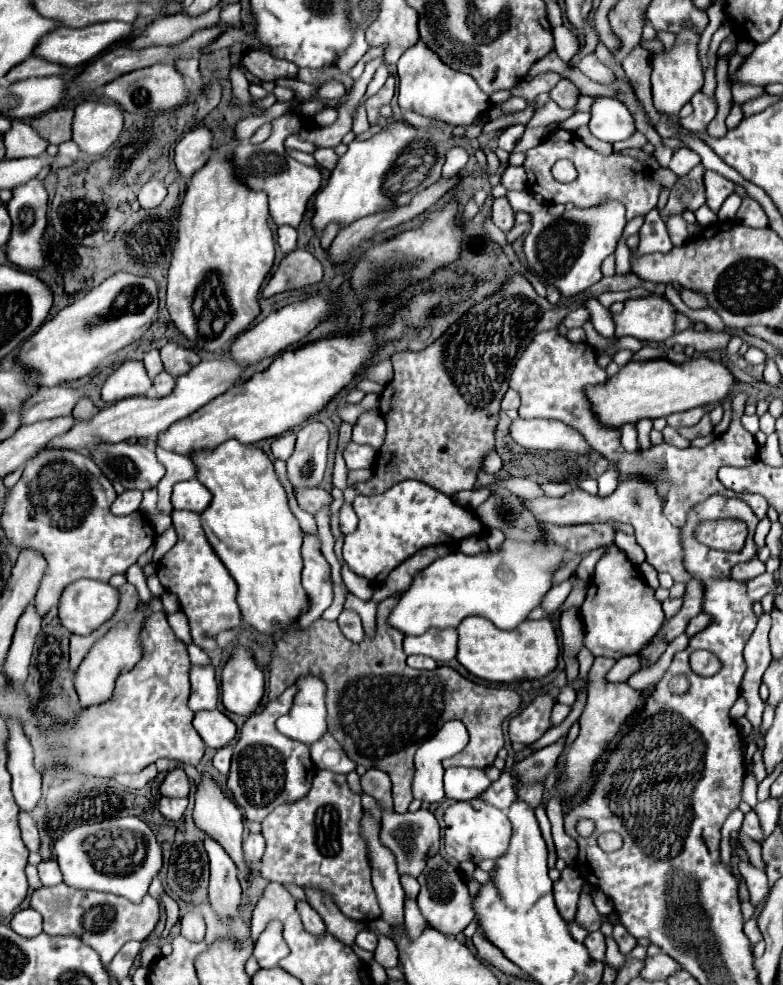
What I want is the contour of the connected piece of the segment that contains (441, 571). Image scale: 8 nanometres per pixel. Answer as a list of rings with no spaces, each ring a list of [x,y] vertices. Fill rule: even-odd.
[[[506,540],[500,552],[468,556],[452,552],[434,560],[414,574],[410,588],[400,596],[388,616],[388,624],[402,634],[424,634],[430,628],[458,628],[466,616],[484,616],[502,630],[512,630],[526,620],[542,596],[550,590],[554,568],[562,562],[566,550],[558,544],[520,544]]]

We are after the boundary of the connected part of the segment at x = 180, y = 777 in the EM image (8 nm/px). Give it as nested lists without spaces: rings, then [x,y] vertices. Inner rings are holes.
[[[176,768],[172,772],[168,772],[168,776],[164,778],[160,792],[168,798],[186,798],[190,792],[190,780],[186,776],[186,772],[182,768]]]

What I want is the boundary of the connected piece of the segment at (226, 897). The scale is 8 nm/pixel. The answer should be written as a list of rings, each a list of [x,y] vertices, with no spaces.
[[[210,836],[204,838],[204,848],[210,860],[210,904],[216,914],[228,918],[238,912],[240,904],[240,882],[234,862],[228,858],[224,848],[212,840]]]

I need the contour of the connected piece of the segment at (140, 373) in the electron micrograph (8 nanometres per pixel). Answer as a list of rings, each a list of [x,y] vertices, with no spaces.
[[[124,362],[102,386],[102,400],[106,402],[148,394],[152,394],[152,380],[142,362]]]

